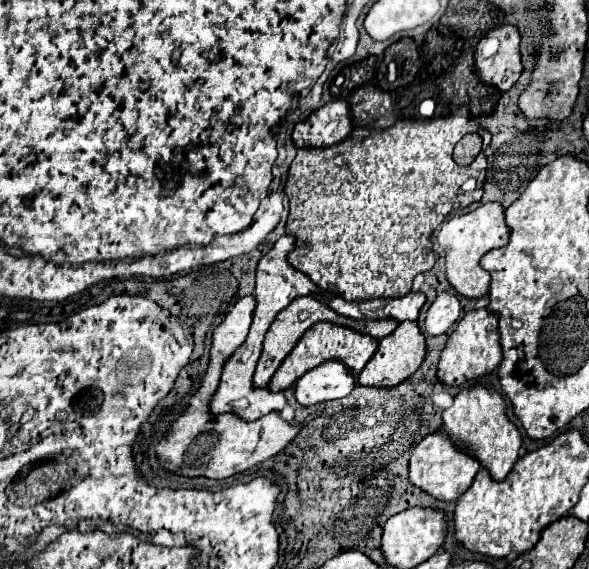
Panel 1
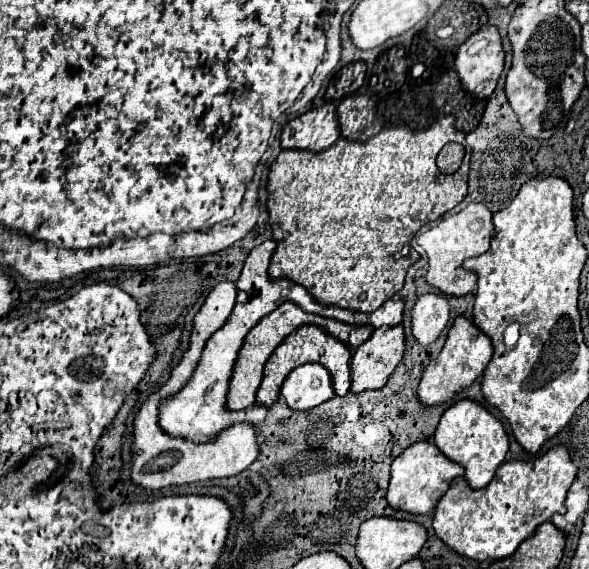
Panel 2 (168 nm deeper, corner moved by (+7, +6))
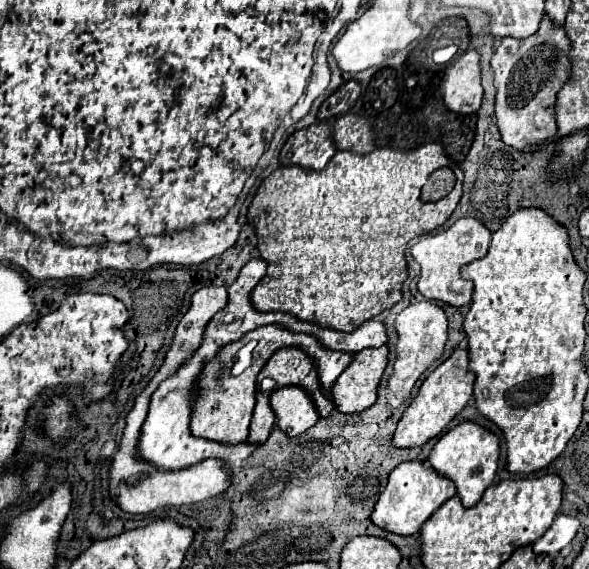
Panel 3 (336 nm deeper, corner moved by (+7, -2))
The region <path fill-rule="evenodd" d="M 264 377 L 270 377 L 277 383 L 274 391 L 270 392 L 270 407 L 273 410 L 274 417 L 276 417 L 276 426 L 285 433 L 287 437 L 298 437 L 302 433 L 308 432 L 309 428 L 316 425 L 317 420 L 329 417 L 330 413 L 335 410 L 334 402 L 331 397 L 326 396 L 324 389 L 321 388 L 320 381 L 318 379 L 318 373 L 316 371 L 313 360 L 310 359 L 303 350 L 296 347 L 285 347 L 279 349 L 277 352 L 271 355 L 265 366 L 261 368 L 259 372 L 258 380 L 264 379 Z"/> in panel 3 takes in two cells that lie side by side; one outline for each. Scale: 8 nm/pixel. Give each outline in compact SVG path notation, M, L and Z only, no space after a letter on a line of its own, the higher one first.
M285 347L271 355L259 372L258 380L270 377L277 383L276 388L297 386L302 388L315 404L320 419L329 417L335 410L331 397L321 388L313 360L303 350Z
M297 386L275 388L270 392L270 407L276 426L287 437L298 437L316 425L319 416L312 397Z

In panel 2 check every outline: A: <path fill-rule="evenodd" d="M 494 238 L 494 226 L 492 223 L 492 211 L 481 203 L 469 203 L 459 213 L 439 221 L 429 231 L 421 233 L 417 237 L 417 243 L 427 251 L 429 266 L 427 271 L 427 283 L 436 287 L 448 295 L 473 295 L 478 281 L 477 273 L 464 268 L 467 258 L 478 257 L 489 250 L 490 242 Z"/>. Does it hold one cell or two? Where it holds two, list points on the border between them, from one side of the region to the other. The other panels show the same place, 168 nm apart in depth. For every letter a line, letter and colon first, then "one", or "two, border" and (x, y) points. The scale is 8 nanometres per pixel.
A: one

